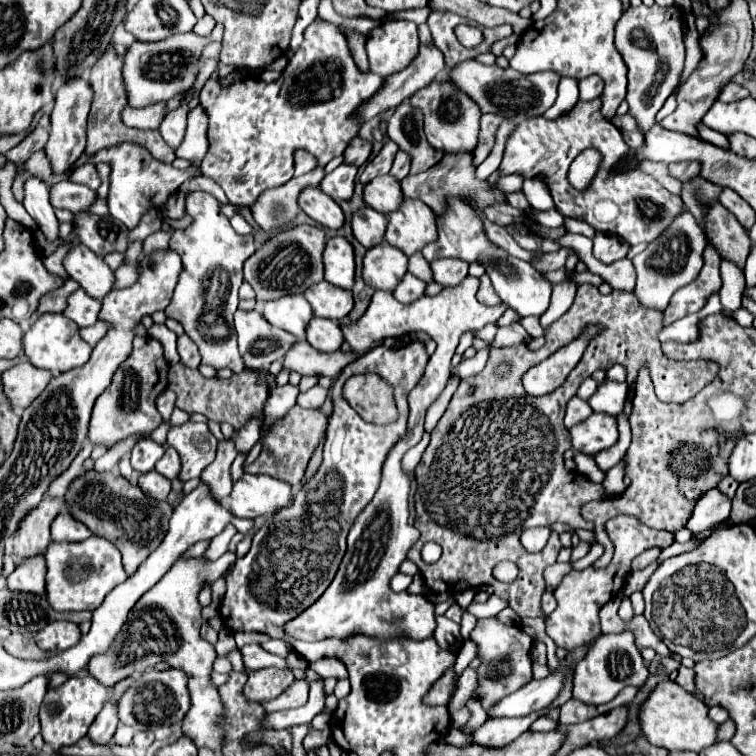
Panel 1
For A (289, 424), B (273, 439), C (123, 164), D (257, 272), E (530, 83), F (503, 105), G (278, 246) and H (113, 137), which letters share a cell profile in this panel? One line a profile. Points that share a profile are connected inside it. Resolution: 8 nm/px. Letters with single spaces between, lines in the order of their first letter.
A B
C
D G
E F
H

